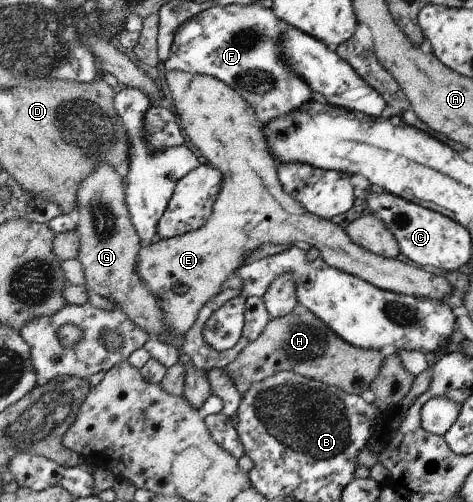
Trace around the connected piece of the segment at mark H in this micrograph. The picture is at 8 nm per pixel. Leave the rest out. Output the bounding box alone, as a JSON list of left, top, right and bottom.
[223,304,386,396]

